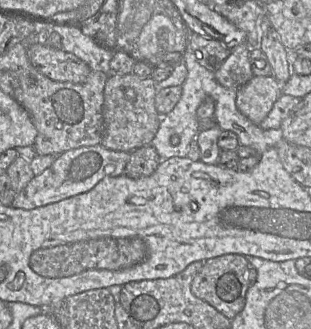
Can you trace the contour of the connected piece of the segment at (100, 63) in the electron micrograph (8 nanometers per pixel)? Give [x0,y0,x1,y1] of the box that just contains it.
[51,26,114,74]

